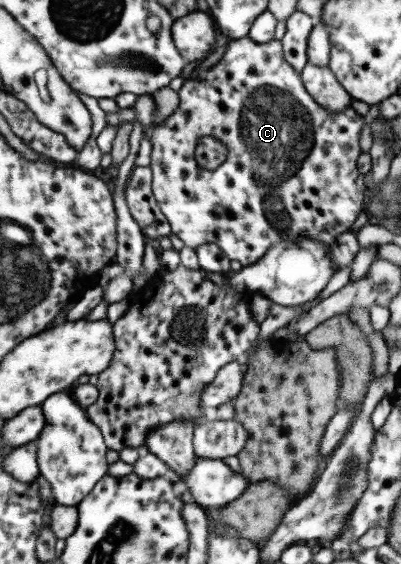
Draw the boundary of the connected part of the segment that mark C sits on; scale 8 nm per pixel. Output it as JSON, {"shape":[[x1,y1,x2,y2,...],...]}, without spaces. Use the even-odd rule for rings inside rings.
{"shape":[[245,37,239,40,231,40,224,56,218,64,209,68,202,80,188,80,181,88,180,106,175,110,171,117,167,117,163,124,157,126,151,132,151,144,153,144,152,162,150,168,153,172,153,191,163,213,166,213,172,231,187,246,194,251,202,245,217,244,227,254,229,259,242,263,244,268,249,267,262,260,273,244,280,243,281,240,298,240,299,238,311,238,326,246,331,245,340,233,351,231,352,223,357,217,357,212,363,205,363,173,357,169,357,156,360,154,358,140,361,128,364,126,365,118,359,116,351,107,346,107,341,113,331,113,315,98,307,92,306,87,300,77,300,71,293,70,283,56,283,47,280,41,269,41,260,43,253,41,252,38],[203,136,213,136,221,139,229,146,228,159,225,160,217,169,205,169,200,165,199,156,196,154,200,139],[287,165,297,165,293,173,287,177]]}

